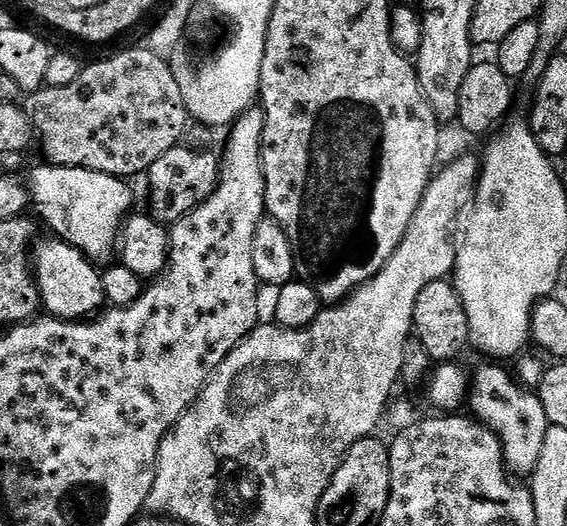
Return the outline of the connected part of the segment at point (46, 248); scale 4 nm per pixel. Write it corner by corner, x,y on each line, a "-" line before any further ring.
48,239
52,240
44,240
41,244
39,241
30,252
30,263
36,278
36,289
40,292
43,311
60,320
81,321
95,317
106,304
101,269
65,240

